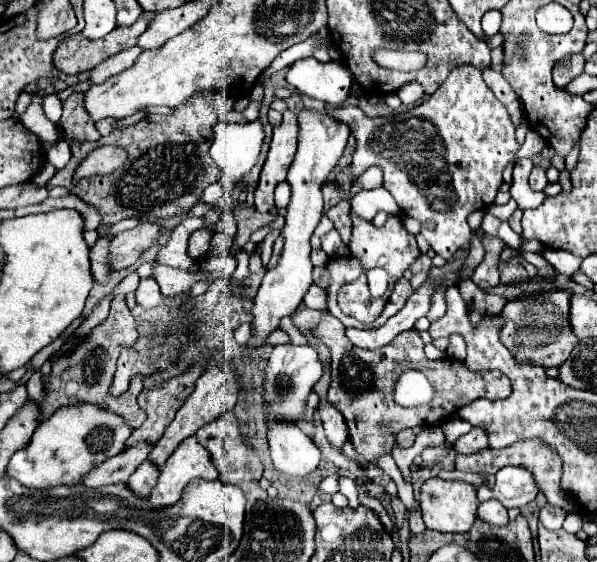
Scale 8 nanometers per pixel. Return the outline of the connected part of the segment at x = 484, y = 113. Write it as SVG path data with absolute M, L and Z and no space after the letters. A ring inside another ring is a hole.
M473 65L455 67L433 95L405 113L369 119L359 107L343 105L331 109L329 115L341 123L347 123L357 137L357 149L353 153L353 177L359 177L371 165L381 165L385 173L383 187L395 197L407 215L421 221L421 235L437 255L449 261L455 251L469 251L473 231L467 225L467 215L477 209L485 211L485 207L493 205L499 185L503 183L503 169L519 149L519 141L515 139L515 125L511 123L503 103L483 81L481 69Z

